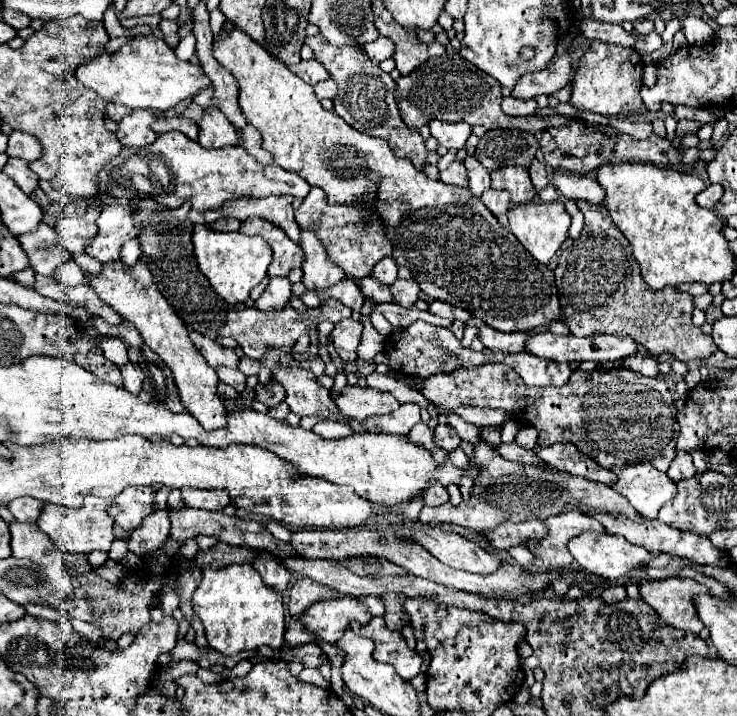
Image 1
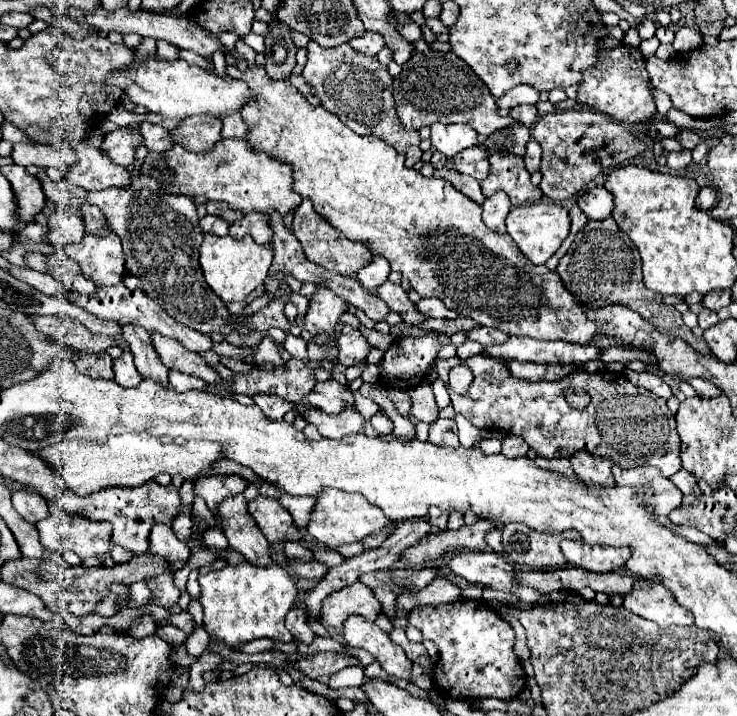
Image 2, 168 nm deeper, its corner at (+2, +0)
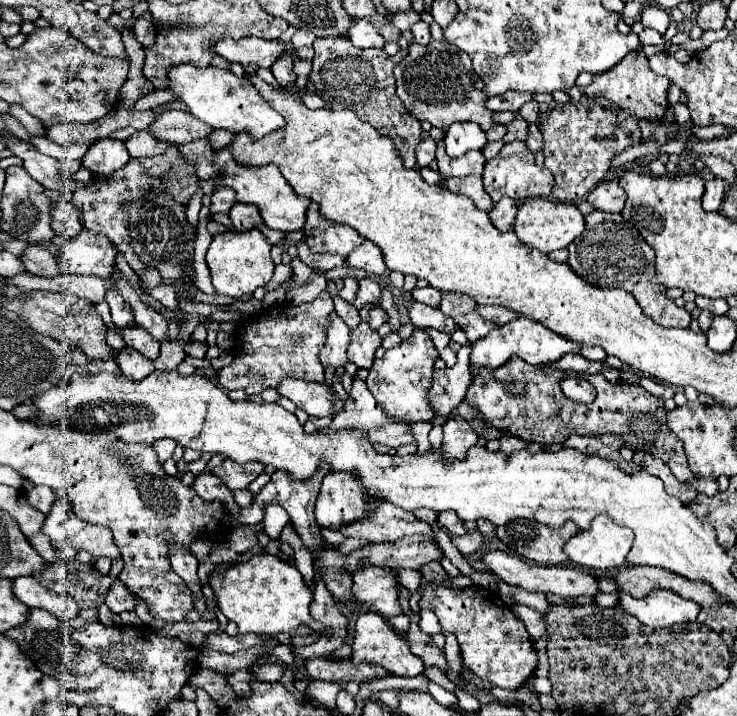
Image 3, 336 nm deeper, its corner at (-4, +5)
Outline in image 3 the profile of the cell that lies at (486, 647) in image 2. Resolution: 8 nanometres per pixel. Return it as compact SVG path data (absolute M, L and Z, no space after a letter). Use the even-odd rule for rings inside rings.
M429 562L420 568L423 575L421 610L431 610L441 624L441 632L451 632L459 640L461 658L469 672L493 686L505 690L521 688L537 668L537 654L523 622L499 600L489 588L457 590L447 584L447 574L439 562ZM429 582L435 582L433 586Z

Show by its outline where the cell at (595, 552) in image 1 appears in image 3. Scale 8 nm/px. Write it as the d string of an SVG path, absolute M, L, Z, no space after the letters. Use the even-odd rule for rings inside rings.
M597 516L591 522L591 528L577 532L565 544L563 550L569 556L569 560L573 560L579 566L587 566L587 568L593 568L593 570L603 570L603 572L617 572L619 568L625 566L625 558L627 558L627 552L633 546L633 538L635 536L629 532L627 526L615 524L609 516Z

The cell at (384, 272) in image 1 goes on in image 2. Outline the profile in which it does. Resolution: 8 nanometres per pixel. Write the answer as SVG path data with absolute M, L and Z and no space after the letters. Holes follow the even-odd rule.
M373 255L373 259L371 259L365 267L361 267L361 269L357 271L357 281L359 281L365 289L375 291L377 285L381 285L381 283L387 279L387 275L389 275L389 261L385 261L383 257Z

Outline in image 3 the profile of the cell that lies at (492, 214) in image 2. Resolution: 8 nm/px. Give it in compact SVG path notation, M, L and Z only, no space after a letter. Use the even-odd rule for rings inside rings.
M503 196L499 202L493 204L493 208L489 210L489 218L493 222L493 226L501 232L509 232L513 230L513 220L517 214L517 204L515 200L511 200L509 196Z

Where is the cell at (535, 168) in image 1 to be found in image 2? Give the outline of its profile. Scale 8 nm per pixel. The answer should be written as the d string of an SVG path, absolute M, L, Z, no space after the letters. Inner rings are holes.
M535 137L529 139L527 151L525 151L523 159L525 159L525 167L527 167L529 173L533 173L533 171L539 169L539 163L541 163L541 147L539 147L539 143L535 141Z

